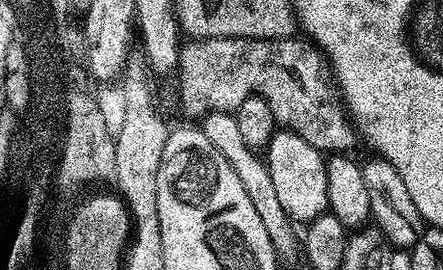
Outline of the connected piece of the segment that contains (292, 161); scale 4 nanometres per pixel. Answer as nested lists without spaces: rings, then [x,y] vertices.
[[[281,128],[269,139],[263,157],[271,172],[271,181],[275,183],[279,204],[283,204],[283,212],[287,212],[294,223],[308,224],[328,211],[326,155],[322,151],[307,144],[295,131]]]

